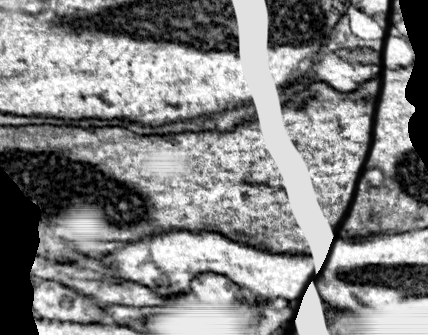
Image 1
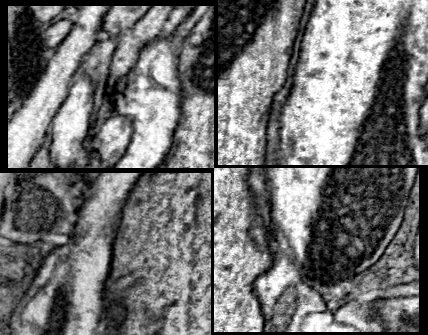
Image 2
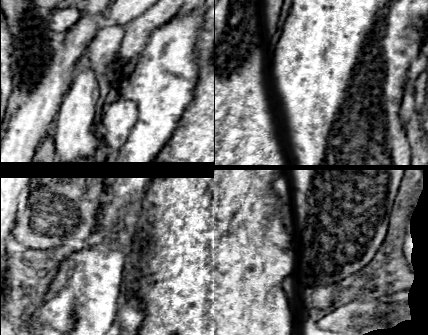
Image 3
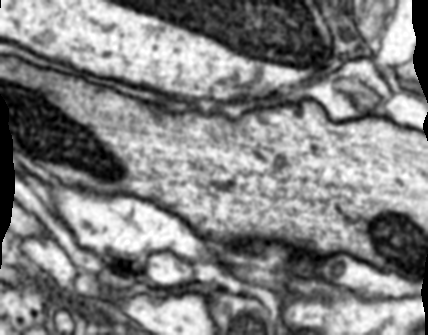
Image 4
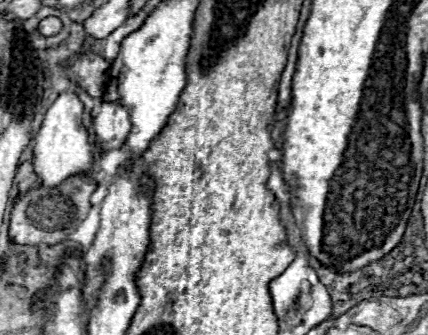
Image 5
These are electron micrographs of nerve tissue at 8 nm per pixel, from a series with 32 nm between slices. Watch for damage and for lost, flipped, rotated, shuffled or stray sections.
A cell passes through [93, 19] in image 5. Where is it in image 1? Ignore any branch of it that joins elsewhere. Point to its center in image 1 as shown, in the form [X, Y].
[53, 300]

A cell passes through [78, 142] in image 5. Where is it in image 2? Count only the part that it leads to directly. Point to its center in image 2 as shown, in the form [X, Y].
[71, 126]

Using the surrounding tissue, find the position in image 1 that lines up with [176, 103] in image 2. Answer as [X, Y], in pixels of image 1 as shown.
[161, 233]

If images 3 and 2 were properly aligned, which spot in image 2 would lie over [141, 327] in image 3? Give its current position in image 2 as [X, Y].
[127, 324]

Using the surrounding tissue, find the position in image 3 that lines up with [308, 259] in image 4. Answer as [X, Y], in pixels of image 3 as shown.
[139, 275]

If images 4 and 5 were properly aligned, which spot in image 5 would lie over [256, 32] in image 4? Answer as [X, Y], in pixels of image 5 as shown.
[352, 201]

